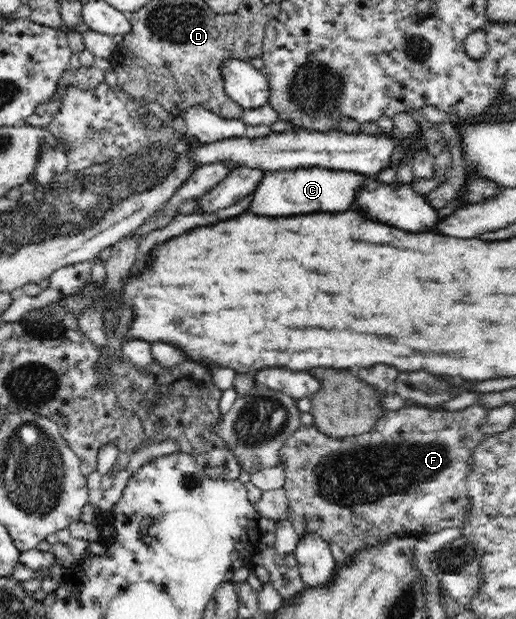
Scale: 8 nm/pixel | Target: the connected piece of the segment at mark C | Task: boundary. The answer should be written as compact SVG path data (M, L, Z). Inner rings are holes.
M299 168L266 172L259 187L253 191L253 200L247 208L251 214L267 217L305 216L311 213L341 213L352 210L359 193L375 175L345 170Z

